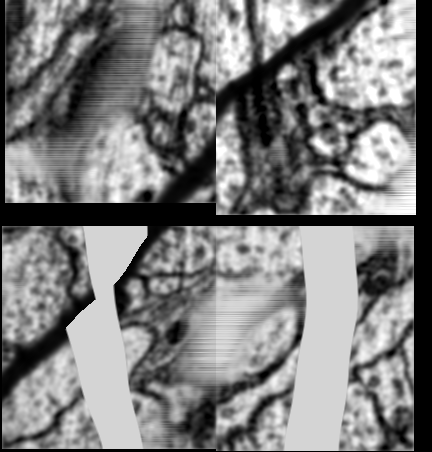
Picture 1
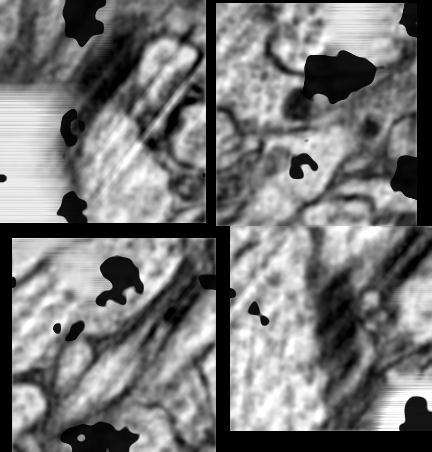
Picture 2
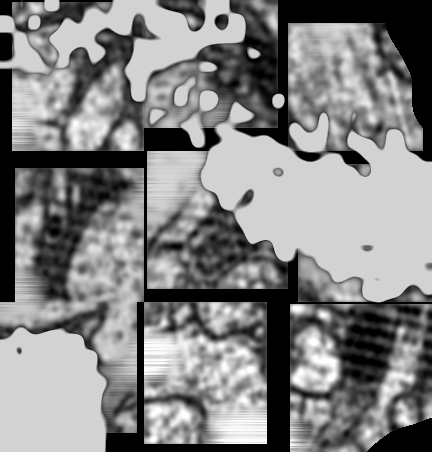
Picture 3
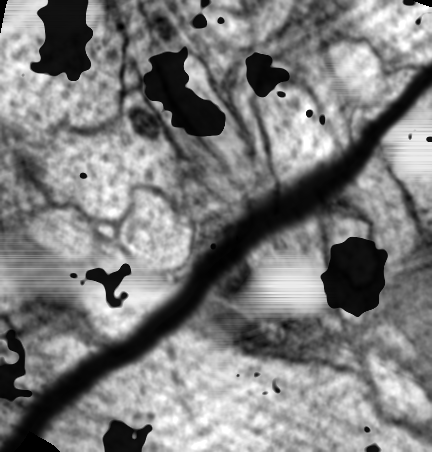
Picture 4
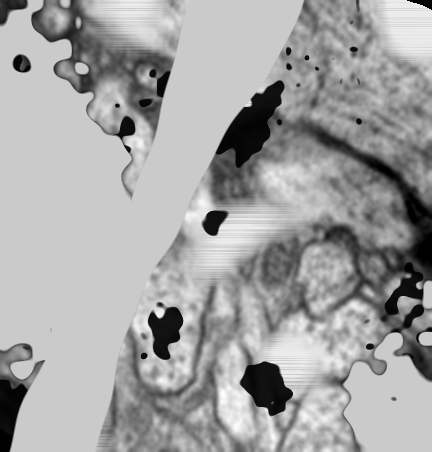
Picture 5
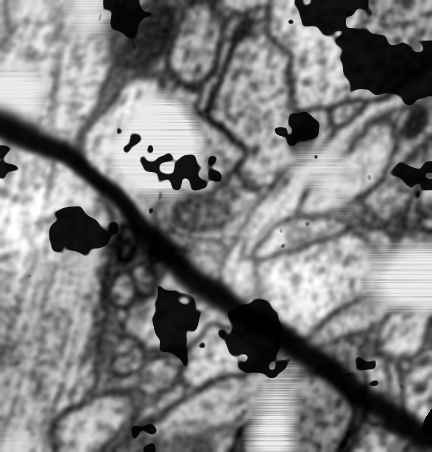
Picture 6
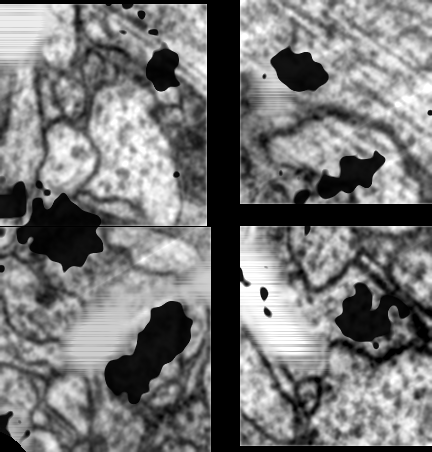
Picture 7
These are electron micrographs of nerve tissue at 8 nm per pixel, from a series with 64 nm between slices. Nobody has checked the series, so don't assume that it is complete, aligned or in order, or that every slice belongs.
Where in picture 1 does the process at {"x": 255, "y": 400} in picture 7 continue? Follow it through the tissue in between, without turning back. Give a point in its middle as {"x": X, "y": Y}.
{"x": 51, "y": 367}

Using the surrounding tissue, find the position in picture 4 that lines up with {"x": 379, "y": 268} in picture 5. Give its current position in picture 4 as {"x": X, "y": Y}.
{"x": 100, "y": 257}

